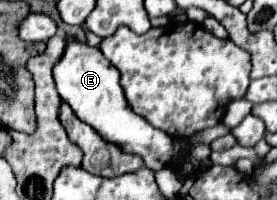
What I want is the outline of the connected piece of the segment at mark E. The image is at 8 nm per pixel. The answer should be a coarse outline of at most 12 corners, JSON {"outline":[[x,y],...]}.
{"outline":[[65,35],[57,93],[81,121],[153,171],[187,143],[131,111],[119,71]]}

